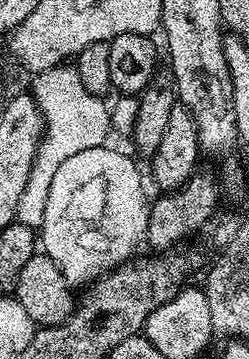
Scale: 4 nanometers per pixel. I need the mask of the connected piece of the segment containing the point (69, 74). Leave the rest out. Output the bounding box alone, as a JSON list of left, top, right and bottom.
[30,64,111,179]

